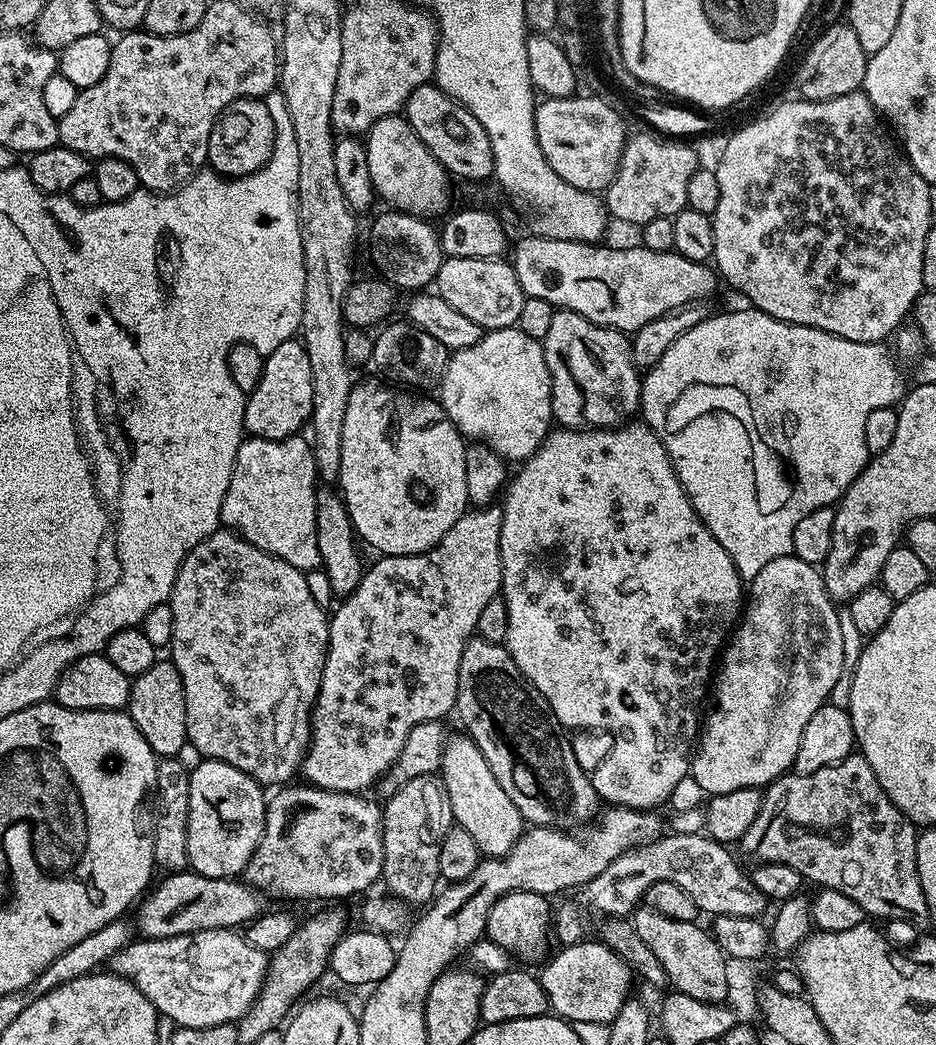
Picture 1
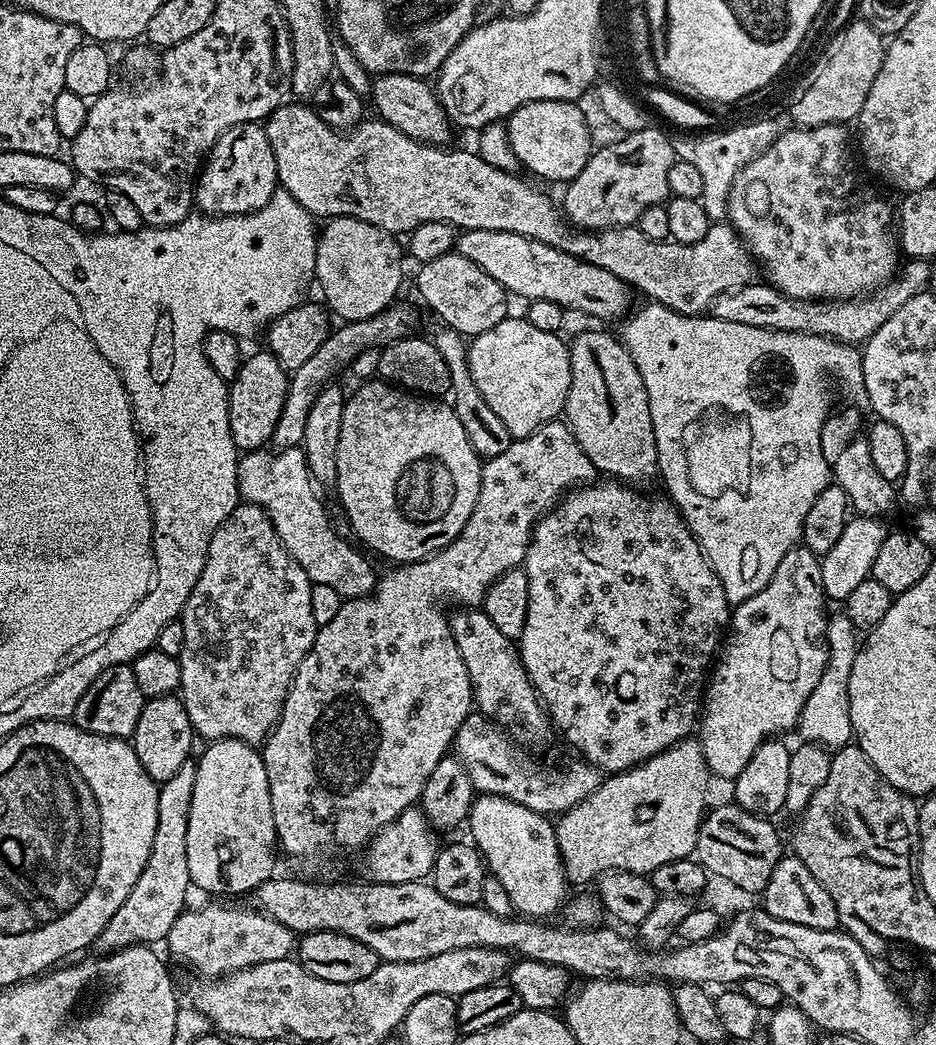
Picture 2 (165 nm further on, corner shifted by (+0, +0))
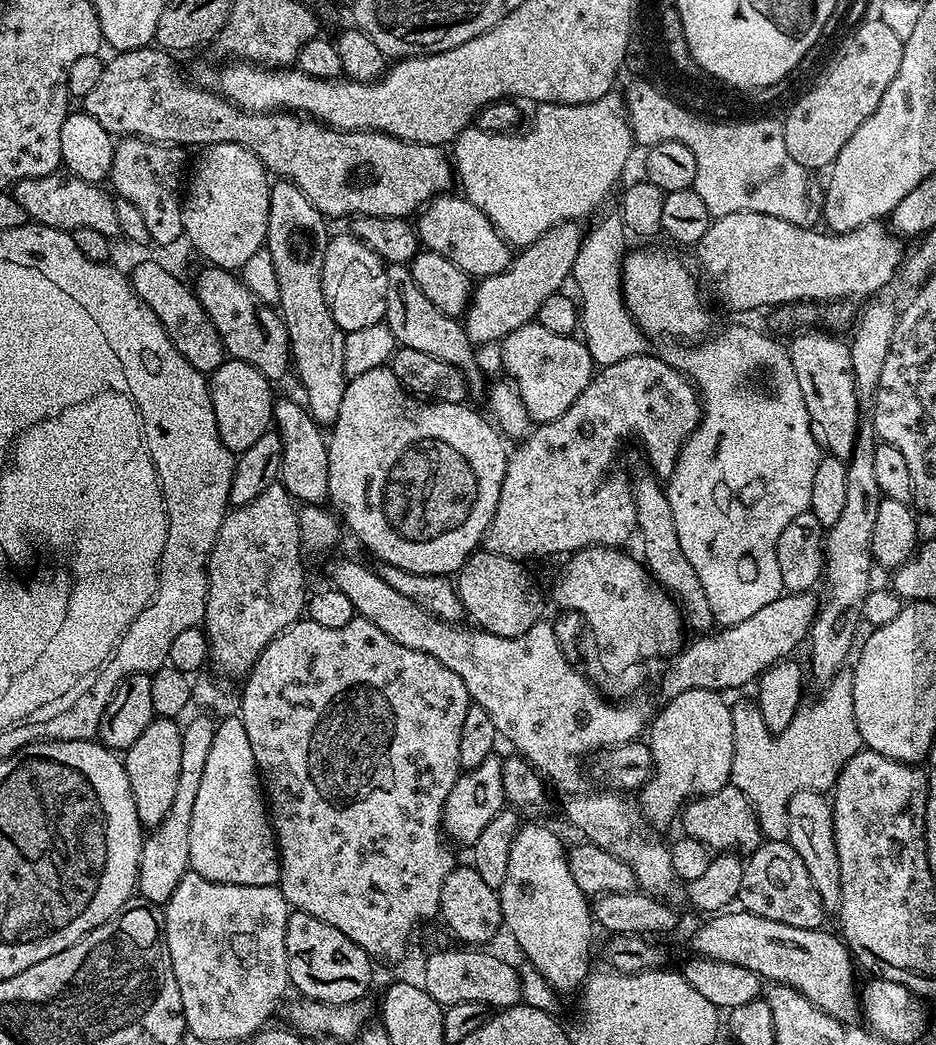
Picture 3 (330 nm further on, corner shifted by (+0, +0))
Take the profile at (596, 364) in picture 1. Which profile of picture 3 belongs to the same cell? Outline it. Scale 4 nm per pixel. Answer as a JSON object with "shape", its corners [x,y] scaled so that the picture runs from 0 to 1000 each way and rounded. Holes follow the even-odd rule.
{"shape":[[[700,455],[678,456],[675,464],[675,476],[679,485],[679,509],[682,517],[688,520],[687,539],[693,548],[717,569],[726,584],[731,594],[740,606],[756,607],[765,597],[765,589],[761,586],[759,576],[754,572],[754,565],[750,565],[750,557],[746,549],[741,549],[741,542],[737,542],[737,534],[729,530],[729,522],[724,522],[724,507],[720,504],[720,496],[716,492],[716,480],[710,464]]]}

